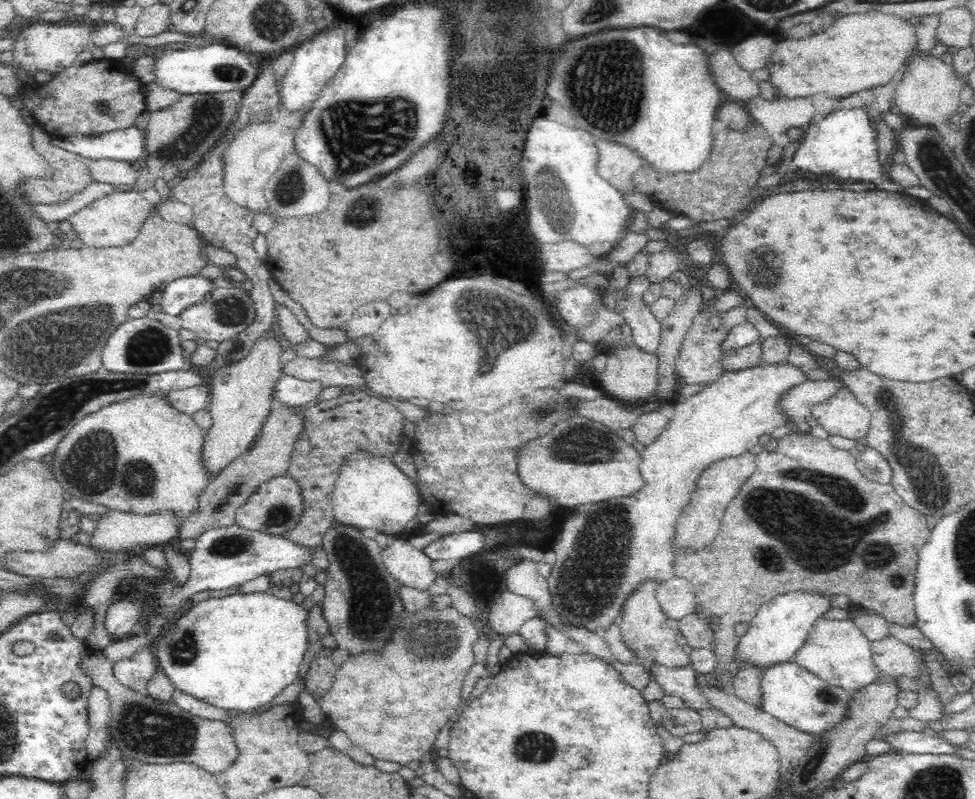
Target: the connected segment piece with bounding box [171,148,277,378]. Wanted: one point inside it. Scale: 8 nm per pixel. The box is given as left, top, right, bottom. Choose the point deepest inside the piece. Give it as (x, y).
(219, 221)

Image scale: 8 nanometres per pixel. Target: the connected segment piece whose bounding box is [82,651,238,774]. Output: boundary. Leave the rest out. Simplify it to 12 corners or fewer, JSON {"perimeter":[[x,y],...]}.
{"perimeter":[[82,663],[111,701],[109,735],[131,763],[216,774],[238,754],[225,722],[123,686]]}

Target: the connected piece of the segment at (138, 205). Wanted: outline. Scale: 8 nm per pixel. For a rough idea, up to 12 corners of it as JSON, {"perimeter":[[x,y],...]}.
{"perimeter":[[122,190],[70,216],[91,248],[124,246],[154,206]]}

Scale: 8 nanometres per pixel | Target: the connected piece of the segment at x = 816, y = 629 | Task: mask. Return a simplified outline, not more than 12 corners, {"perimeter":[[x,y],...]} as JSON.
{"perimeter":[[818,618],[794,662],[848,692],[880,674],[849,619]]}

